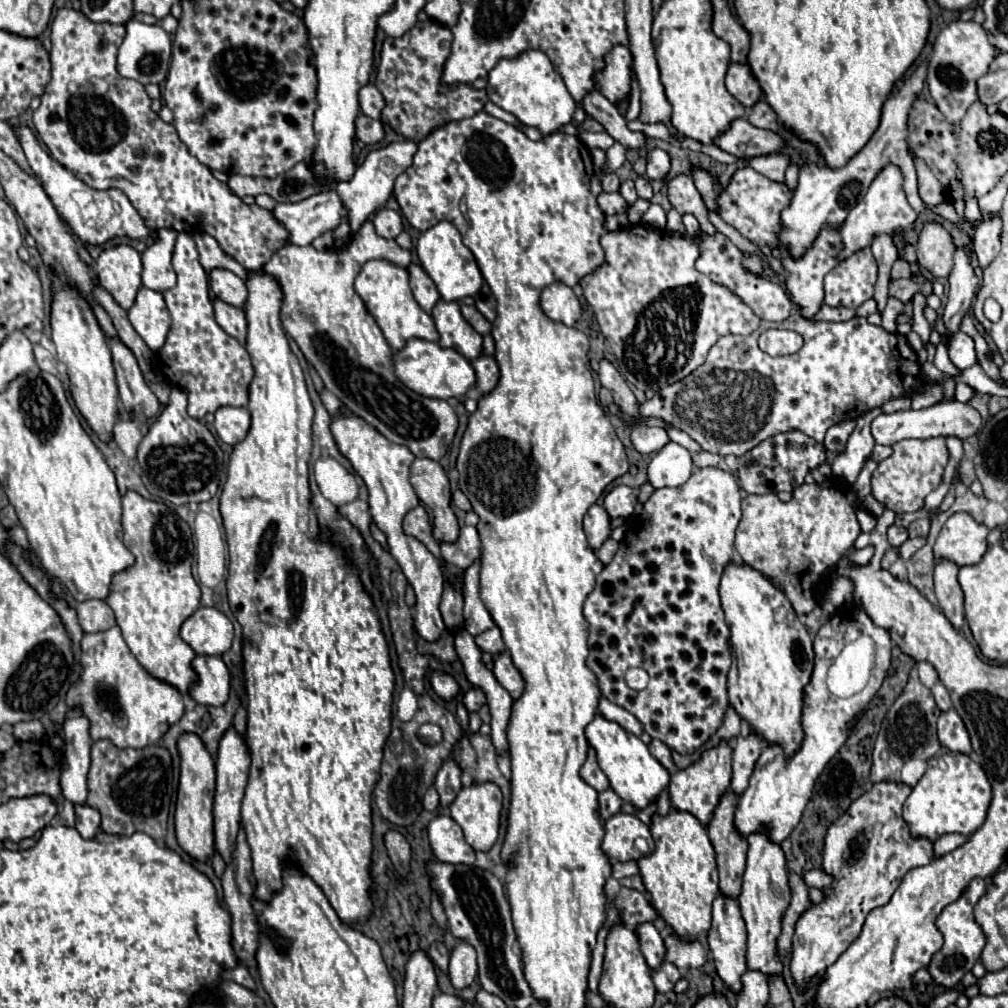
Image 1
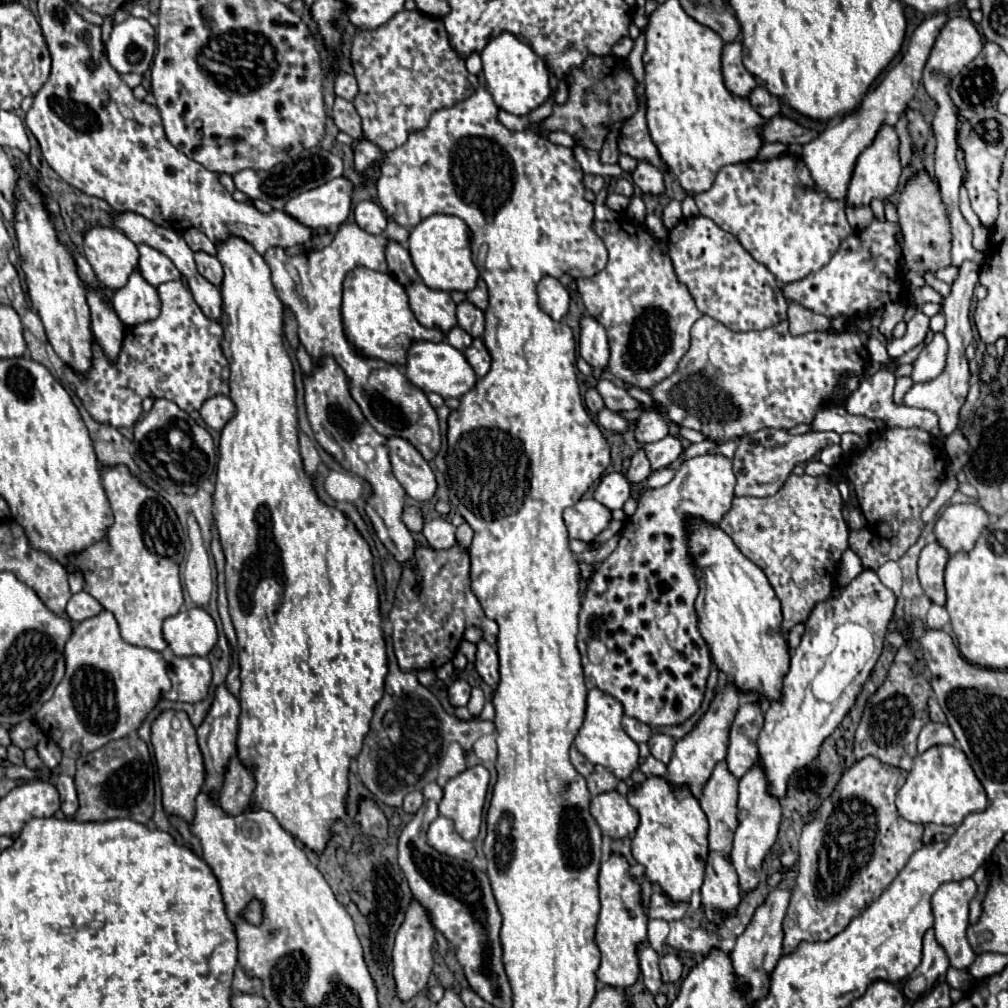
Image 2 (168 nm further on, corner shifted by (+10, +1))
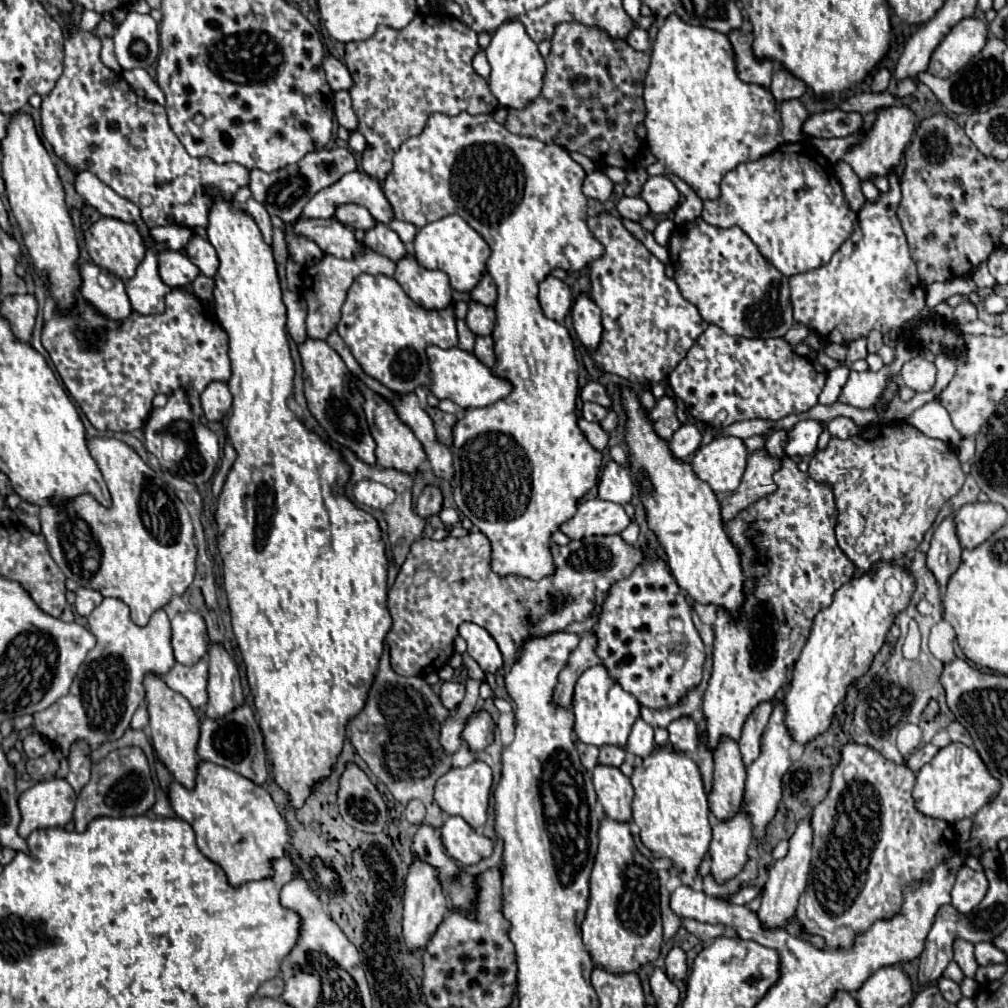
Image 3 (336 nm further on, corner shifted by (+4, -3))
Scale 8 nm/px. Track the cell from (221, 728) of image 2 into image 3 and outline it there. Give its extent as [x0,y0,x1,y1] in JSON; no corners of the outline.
[206,645,244,719]

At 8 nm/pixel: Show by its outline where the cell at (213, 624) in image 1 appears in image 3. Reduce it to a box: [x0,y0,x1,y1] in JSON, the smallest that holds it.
[172,613,210,665]

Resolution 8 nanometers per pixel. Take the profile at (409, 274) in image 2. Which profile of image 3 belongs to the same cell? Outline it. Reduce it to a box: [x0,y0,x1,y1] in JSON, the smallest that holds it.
[364,223,408,263]

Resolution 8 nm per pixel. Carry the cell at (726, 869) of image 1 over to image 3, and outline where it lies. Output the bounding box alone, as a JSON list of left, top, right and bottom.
[708,739,746,821]

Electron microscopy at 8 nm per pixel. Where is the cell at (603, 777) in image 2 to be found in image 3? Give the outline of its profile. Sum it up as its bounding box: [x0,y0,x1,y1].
[598,747,626,767]

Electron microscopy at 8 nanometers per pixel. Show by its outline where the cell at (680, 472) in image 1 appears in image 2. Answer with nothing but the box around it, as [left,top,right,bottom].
[644,435,682,469]

